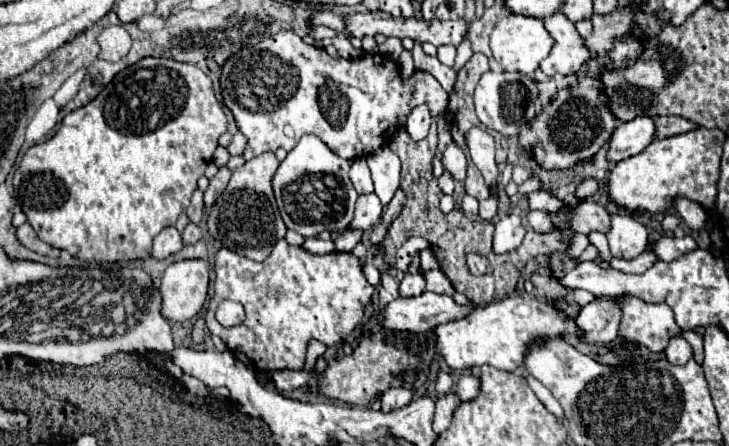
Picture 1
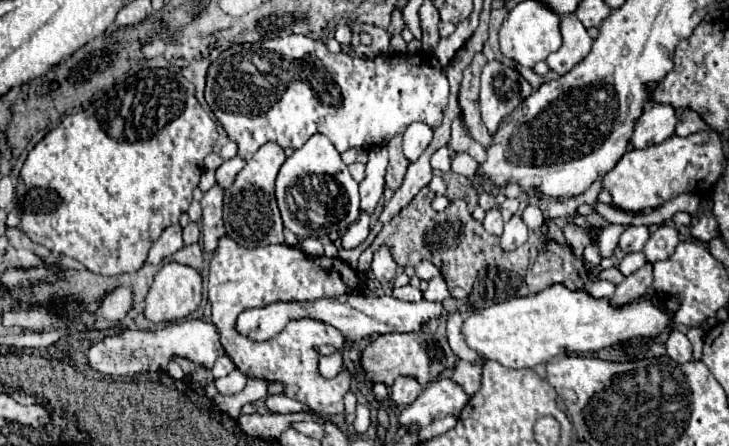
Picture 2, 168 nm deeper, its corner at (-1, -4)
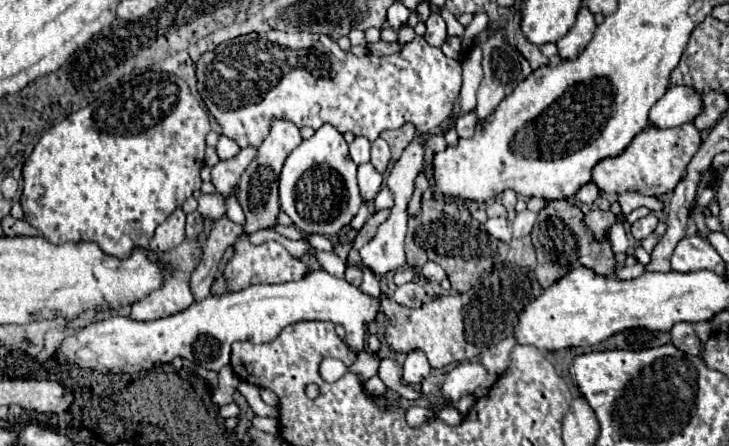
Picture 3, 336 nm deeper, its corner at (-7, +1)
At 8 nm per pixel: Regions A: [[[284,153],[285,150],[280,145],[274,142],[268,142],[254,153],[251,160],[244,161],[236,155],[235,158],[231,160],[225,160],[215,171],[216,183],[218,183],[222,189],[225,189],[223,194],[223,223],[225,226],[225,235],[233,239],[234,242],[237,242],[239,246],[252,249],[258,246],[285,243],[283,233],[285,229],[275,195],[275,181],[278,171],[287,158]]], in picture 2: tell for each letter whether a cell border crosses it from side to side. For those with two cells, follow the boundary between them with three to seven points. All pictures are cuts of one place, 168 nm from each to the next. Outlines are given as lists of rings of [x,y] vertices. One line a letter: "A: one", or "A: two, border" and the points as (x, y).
A: two, border (246, 161), (236, 175), (225, 189)

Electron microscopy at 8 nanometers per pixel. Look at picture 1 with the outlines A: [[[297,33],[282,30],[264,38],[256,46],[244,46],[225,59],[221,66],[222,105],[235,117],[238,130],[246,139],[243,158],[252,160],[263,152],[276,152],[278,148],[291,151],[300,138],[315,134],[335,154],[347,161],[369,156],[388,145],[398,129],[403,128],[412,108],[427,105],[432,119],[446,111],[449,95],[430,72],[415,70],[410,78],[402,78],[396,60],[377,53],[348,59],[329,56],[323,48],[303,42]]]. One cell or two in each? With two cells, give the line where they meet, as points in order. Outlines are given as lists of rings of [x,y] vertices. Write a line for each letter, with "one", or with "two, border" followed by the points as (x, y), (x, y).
A: one

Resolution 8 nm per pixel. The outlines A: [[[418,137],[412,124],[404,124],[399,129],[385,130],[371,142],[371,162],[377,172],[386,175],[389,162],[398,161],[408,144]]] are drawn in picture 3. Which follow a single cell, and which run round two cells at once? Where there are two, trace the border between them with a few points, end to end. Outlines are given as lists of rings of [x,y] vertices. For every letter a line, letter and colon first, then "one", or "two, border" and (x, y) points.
A: two, border (379, 137), (387, 143), (390, 149), (391, 161)

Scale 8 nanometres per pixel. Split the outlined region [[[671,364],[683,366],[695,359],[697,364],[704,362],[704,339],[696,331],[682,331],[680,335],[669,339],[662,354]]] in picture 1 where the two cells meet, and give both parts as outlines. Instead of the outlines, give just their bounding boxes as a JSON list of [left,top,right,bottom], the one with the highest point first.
[[680,331,704,365],[662,335,693,366]]

